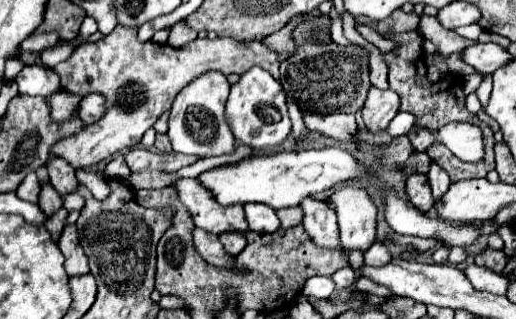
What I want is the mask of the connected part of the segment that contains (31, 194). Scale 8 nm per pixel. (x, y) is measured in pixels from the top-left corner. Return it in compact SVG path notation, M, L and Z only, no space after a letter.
M28 174L28 178L24 178L24 182L16 190L18 198L28 200L28 202L38 202L38 192L40 192L40 182L36 174Z

